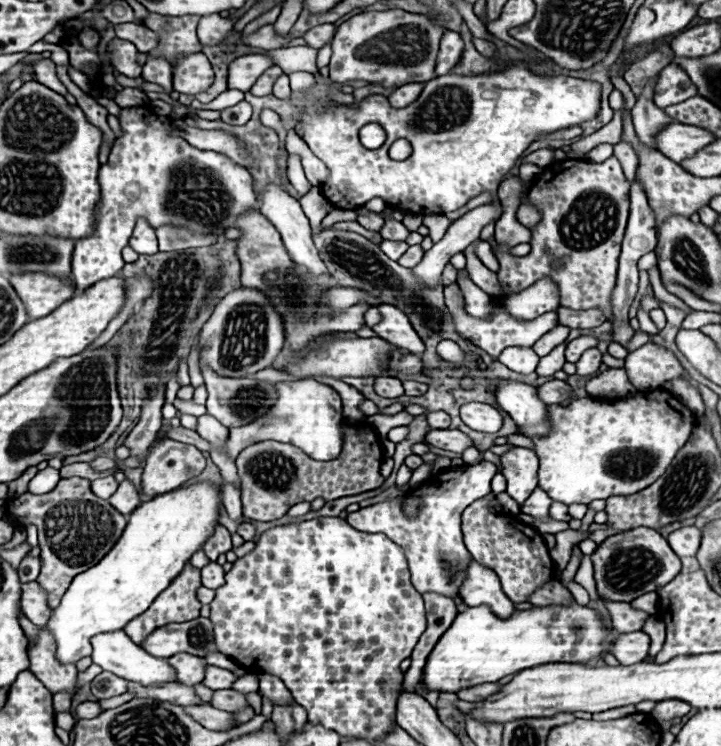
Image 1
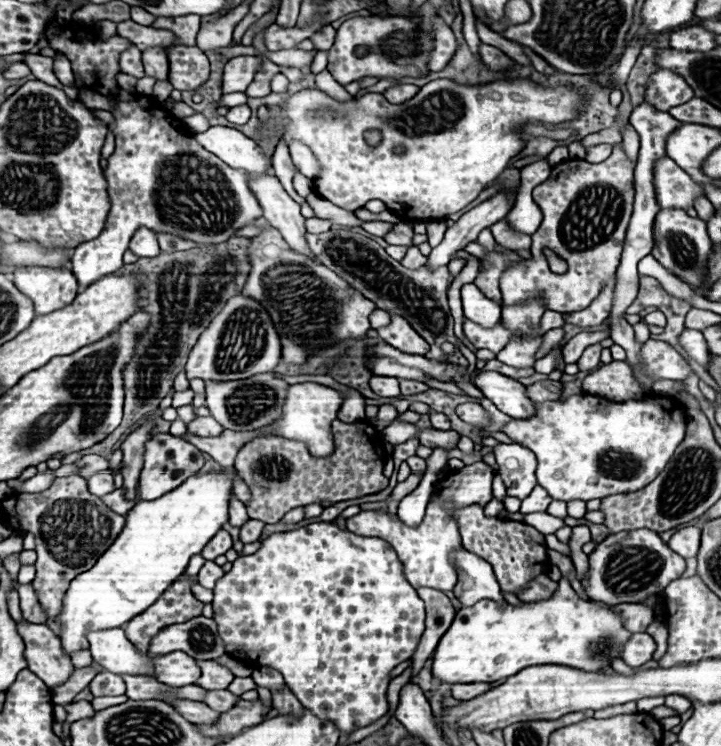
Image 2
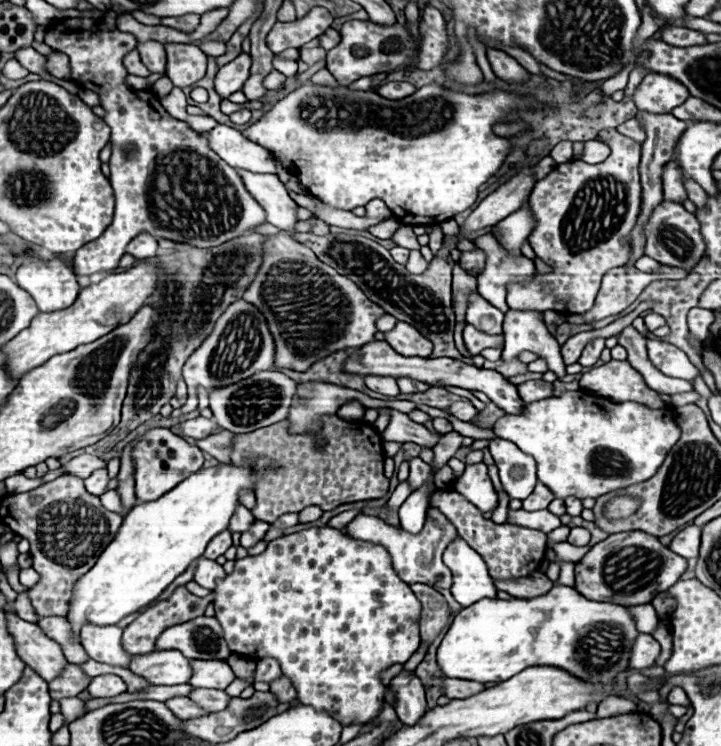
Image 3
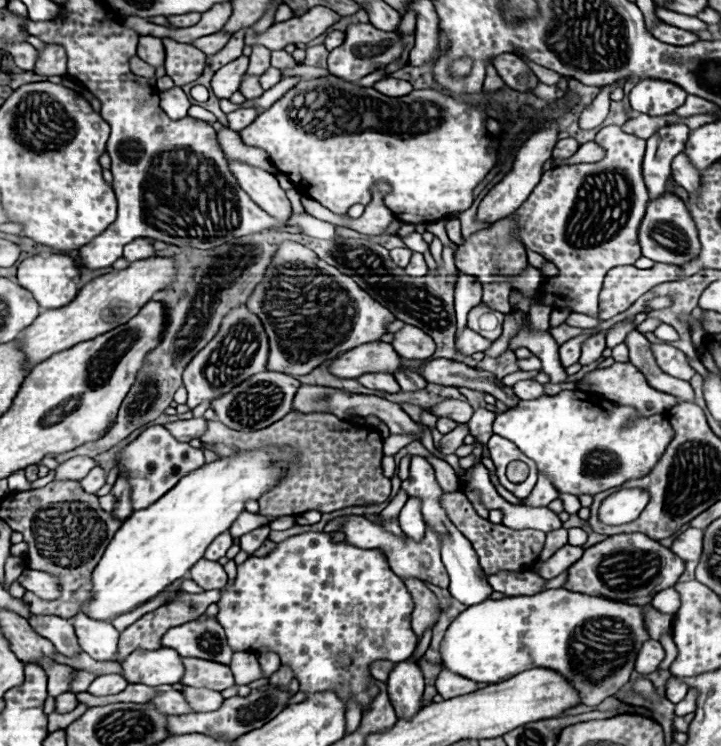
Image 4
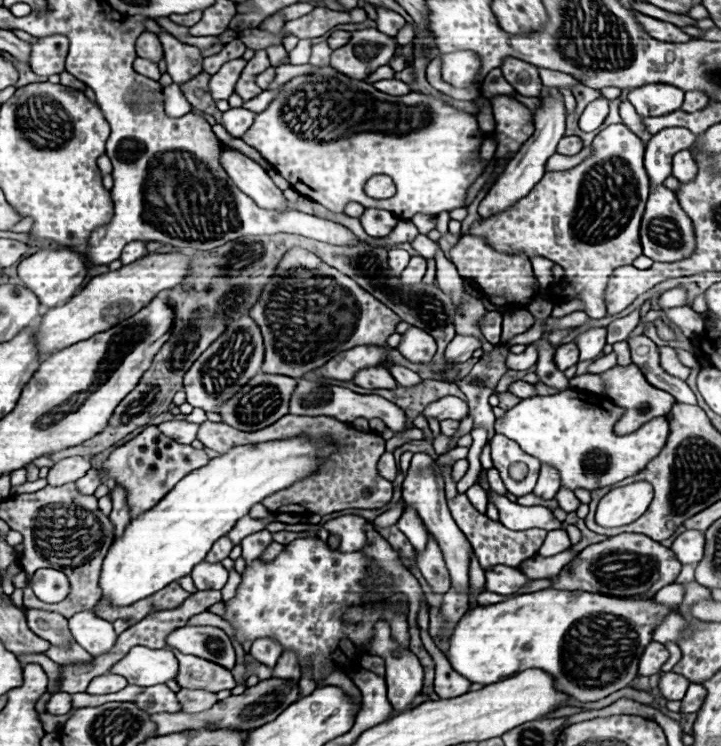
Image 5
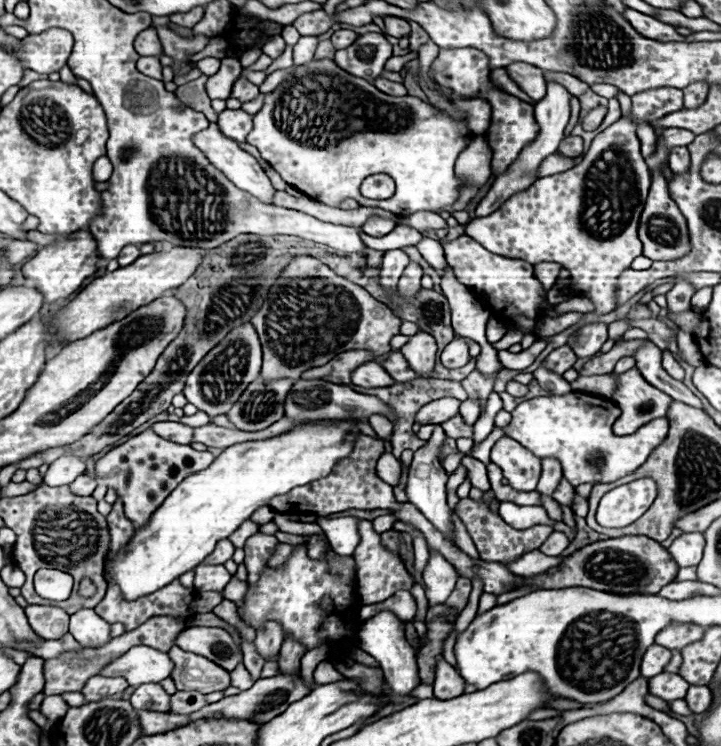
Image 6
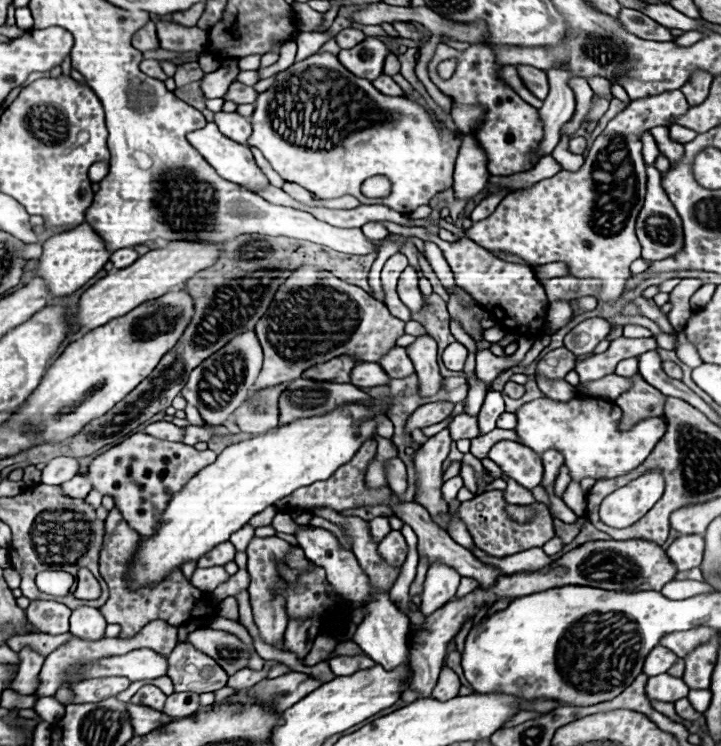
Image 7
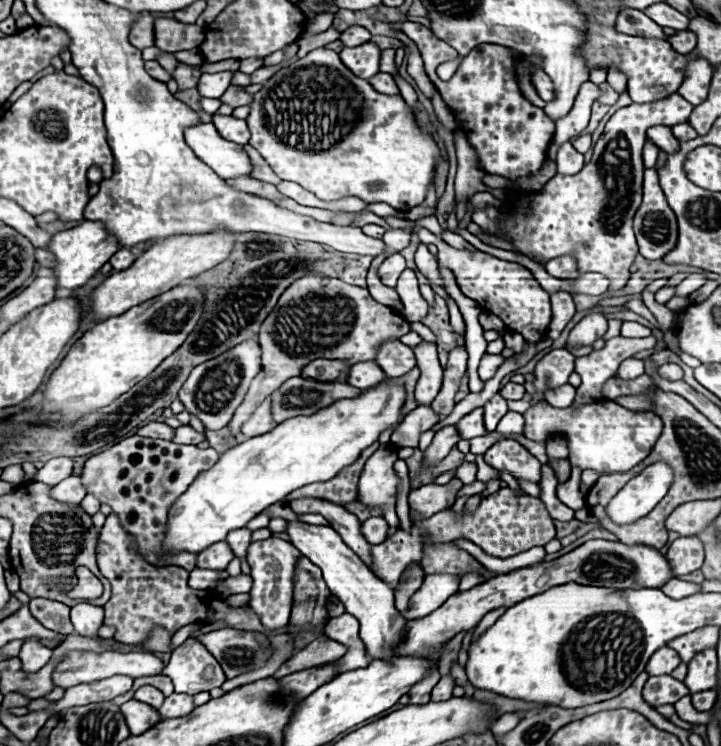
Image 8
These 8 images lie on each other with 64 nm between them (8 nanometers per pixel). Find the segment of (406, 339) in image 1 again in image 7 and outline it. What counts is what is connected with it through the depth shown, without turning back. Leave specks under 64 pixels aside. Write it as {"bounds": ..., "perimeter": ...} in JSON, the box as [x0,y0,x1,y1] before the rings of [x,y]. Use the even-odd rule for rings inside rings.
{"bounds":[406,336,440,396],"perimeter":[[[418,336],[410,346],[406,346],[414,370],[420,380],[420,396],[434,396],[440,388],[440,372],[436,360],[436,342],[432,336]]]}

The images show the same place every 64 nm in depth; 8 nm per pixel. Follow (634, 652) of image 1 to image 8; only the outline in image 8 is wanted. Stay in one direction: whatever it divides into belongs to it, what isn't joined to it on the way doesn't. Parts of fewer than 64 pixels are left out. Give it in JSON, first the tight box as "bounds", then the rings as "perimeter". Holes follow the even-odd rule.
{"bounds":[646,646,680,674],"perimeter":[[[662,646],[662,648],[656,650],[656,654],[652,654],[652,658],[648,660],[646,672],[648,672],[648,674],[670,674],[678,664],[680,664],[680,656],[678,656],[672,648]]]}

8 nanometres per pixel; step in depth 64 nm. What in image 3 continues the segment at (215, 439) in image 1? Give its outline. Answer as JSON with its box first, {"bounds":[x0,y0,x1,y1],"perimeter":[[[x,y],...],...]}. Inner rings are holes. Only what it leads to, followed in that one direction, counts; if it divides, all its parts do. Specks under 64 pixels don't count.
{"bounds":[182,416,218,438],"perimeter":[[[198,416],[198,418],[182,422],[182,434],[190,436],[190,438],[210,436],[210,434],[216,432],[216,428],[218,428],[218,424],[212,418],[204,418],[204,416]]]}

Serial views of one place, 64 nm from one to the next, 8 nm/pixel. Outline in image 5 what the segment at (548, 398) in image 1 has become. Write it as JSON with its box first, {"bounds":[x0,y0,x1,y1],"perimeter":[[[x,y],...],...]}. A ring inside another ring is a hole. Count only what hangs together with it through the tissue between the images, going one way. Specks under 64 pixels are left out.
{"bounds":[508,380,536,398],"perimeter":[[[518,380],[518,382],[514,382],[508,388],[508,392],[512,392],[518,398],[532,398],[532,396],[536,396],[536,386],[534,384],[528,384],[524,380]]]}

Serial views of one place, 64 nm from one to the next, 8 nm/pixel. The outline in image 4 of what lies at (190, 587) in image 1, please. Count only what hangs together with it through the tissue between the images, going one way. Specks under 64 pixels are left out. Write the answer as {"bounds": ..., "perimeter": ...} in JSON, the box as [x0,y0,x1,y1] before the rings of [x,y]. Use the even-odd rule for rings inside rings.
{"bounds":[118,592,220,658],"perimeter":[[[180,592],[172,602],[162,604],[160,608],[144,614],[142,618],[138,618],[134,624],[130,624],[122,634],[120,634],[120,644],[118,644],[118,656],[124,654],[124,658],[128,654],[132,654],[132,650],[158,650],[160,648],[160,638],[166,630],[186,624],[190,620],[200,618],[206,608],[214,602],[220,600],[220,592],[204,592],[204,594],[188,594],[188,592]]]}

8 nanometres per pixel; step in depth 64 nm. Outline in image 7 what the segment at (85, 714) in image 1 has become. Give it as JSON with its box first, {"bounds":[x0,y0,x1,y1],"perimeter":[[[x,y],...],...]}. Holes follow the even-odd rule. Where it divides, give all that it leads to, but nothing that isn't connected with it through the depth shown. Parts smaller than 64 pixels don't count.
{"bounds":[34,698,64,724],"perimeter":[[[40,698],[34,706],[34,710],[42,716],[42,720],[54,724],[58,718],[64,716],[64,704],[60,704],[56,698]]]}

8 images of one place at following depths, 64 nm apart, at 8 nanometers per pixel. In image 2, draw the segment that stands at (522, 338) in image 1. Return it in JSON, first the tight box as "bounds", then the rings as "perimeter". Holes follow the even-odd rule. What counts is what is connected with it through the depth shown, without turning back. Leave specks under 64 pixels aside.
{"bounds":[464,310,564,354],"perimeter":[[[546,310],[542,320],[540,320],[540,326],[538,326],[538,334],[546,334],[548,330],[552,328],[562,328],[564,326],[564,320],[562,320],[562,314],[560,312],[554,312],[554,310]],[[464,318],[464,336],[480,350],[480,348],[488,348],[490,352],[498,354],[512,338],[514,338],[514,332],[508,330],[502,322],[498,322],[494,328],[484,328],[468,318]]]}

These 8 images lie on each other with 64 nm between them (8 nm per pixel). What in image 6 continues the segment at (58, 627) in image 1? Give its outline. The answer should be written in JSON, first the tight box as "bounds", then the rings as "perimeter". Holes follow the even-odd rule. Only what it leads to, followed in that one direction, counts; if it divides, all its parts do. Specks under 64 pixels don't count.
{"bounds":[106,420,360,600],"perimeter":[[[336,420],[336,426],[304,424],[276,438],[242,442],[226,448],[208,468],[184,478],[184,482],[172,490],[172,494],[164,500],[162,506],[156,508],[144,526],[134,528],[130,542],[108,560],[110,568],[106,572],[106,582],[116,584],[124,600],[136,600],[144,594],[152,594],[158,588],[164,588],[180,574],[194,570],[194,566],[198,566],[214,550],[216,542],[228,538],[244,520],[252,516],[256,508],[266,506],[270,498],[328,476],[332,466],[352,452],[352,442],[358,434],[360,430],[356,428],[356,420]]]}

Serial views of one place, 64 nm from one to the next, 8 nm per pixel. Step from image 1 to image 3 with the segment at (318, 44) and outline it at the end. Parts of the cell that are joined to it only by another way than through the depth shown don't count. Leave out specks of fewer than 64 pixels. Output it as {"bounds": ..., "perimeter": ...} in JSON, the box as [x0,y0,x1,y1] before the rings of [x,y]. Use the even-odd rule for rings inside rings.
{"bounds":[318,28,340,50],"perimeter":[[[328,28],[322,36],[318,36],[318,40],[320,40],[320,48],[330,50],[330,48],[334,48],[340,42],[340,32],[334,30],[334,28]]]}

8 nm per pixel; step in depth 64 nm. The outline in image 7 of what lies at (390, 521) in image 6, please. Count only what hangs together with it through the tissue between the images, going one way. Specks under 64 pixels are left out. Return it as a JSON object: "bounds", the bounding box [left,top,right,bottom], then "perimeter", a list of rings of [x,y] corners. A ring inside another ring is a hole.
{"bounds":[370,516,392,542],"perimeter":[[[378,516],[374,520],[370,520],[370,530],[372,530],[372,538],[376,542],[380,542],[392,528],[390,528],[390,518],[384,518],[384,516]]]}

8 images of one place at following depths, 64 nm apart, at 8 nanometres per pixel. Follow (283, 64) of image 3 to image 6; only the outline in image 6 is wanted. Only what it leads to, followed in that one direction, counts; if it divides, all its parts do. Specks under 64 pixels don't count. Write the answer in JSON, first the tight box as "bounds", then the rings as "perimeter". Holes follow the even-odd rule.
{"bounds":[262,36,286,60],"perimeter":[[[272,36],[270,42],[266,42],[266,44],[262,46],[262,52],[268,54],[272,60],[276,60],[276,58],[284,52],[284,48],[286,48],[286,44],[284,44],[282,36]]]}

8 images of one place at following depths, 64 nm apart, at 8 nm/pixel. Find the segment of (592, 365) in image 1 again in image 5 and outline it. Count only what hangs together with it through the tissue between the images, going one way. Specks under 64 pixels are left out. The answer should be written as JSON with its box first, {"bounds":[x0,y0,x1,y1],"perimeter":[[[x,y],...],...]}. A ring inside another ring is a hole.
{"bounds":[576,328,606,360],"perimeter":[[[590,328],[588,332],[580,334],[576,340],[580,350],[580,360],[596,360],[602,354],[602,348],[606,344],[606,328]]]}

